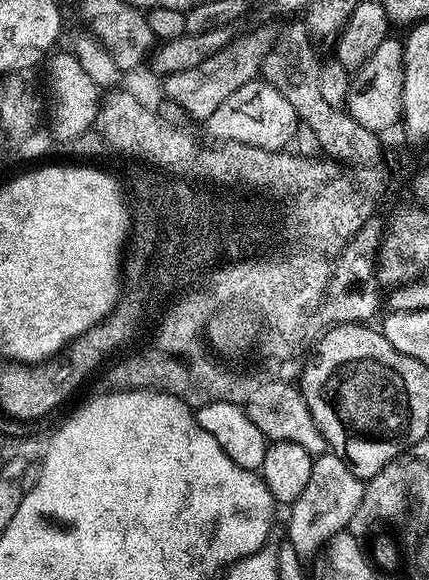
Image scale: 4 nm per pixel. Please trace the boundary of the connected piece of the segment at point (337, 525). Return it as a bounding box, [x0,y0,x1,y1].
[287,452,365,560]

